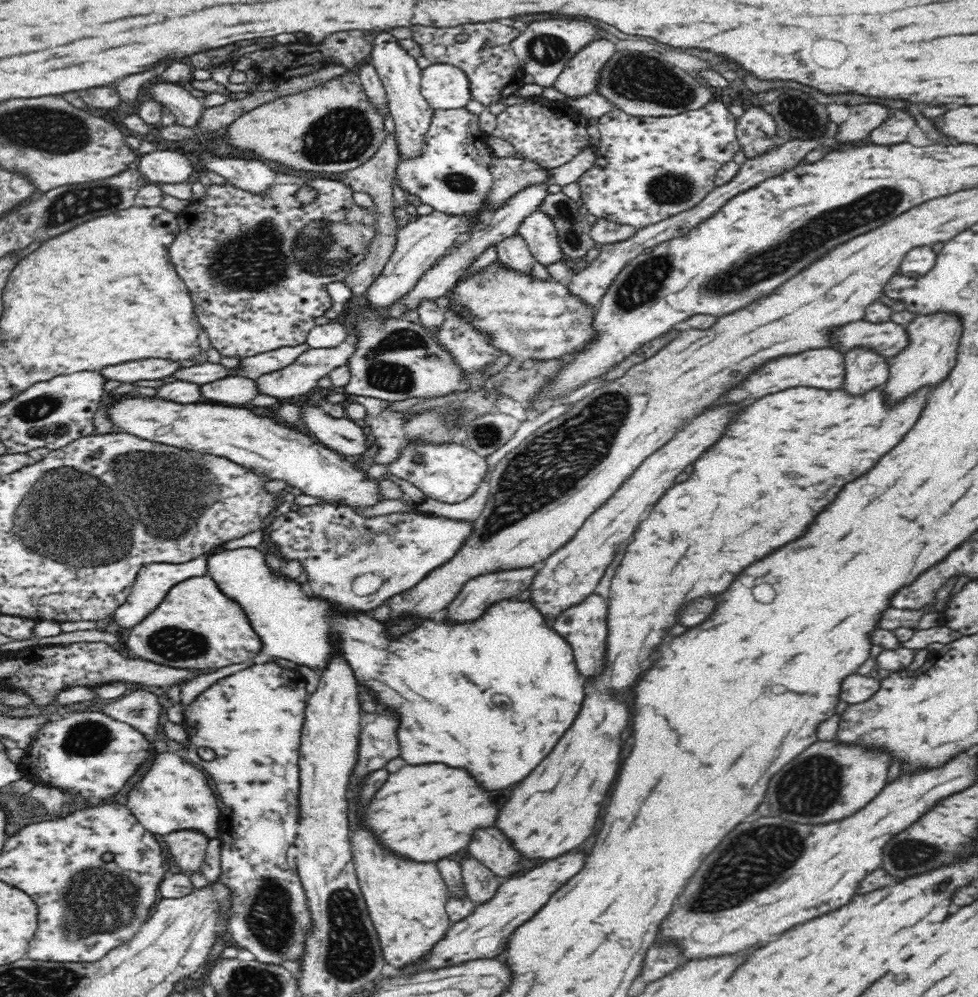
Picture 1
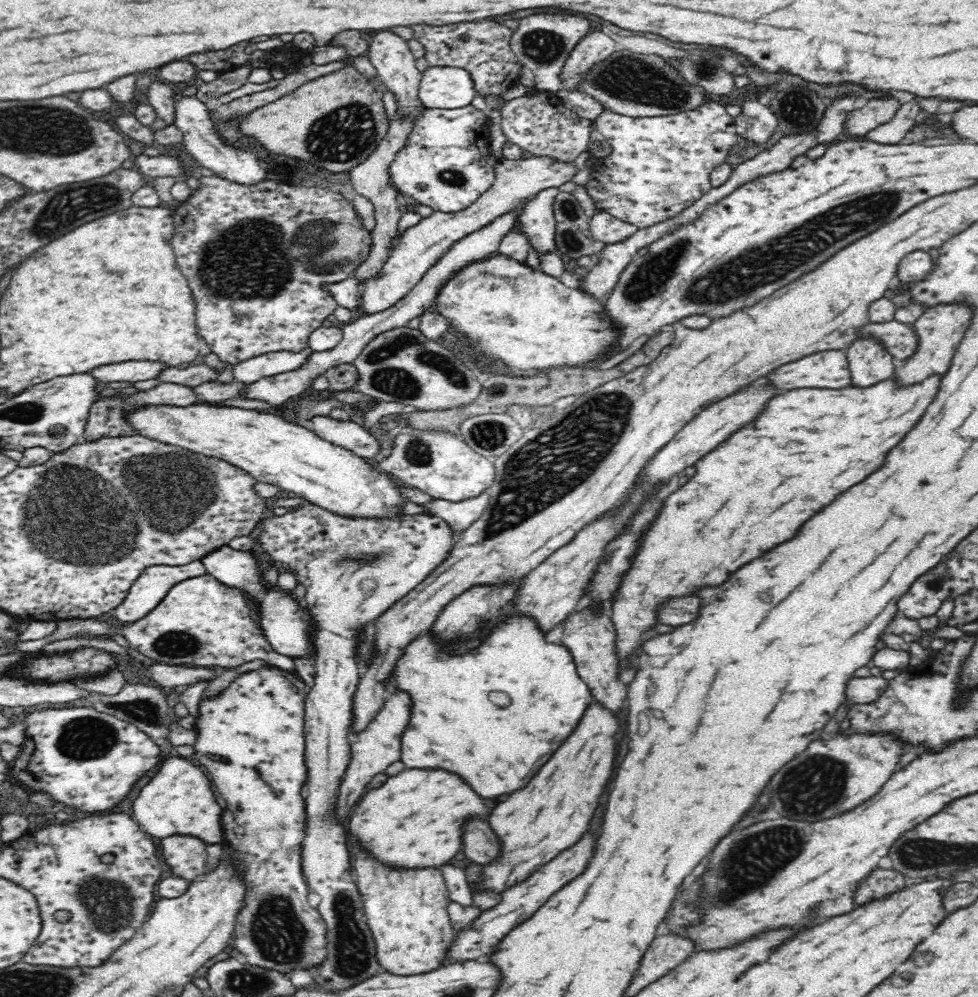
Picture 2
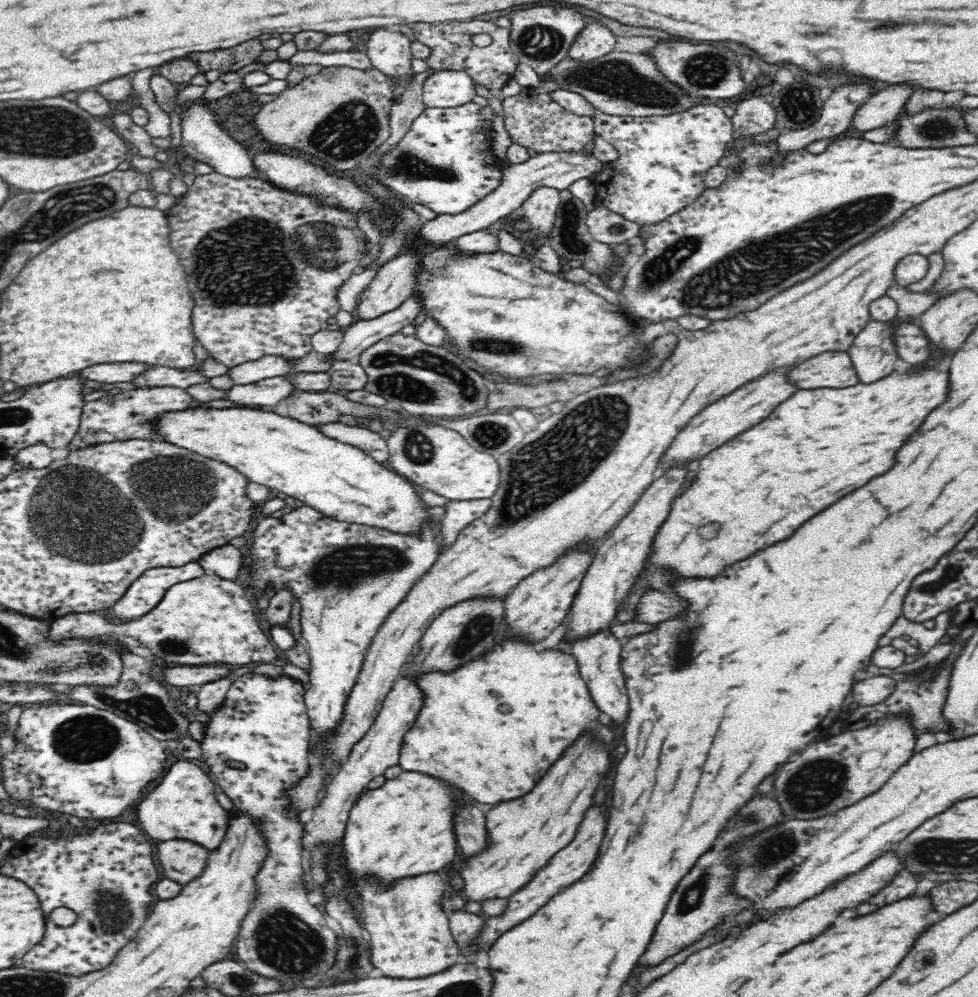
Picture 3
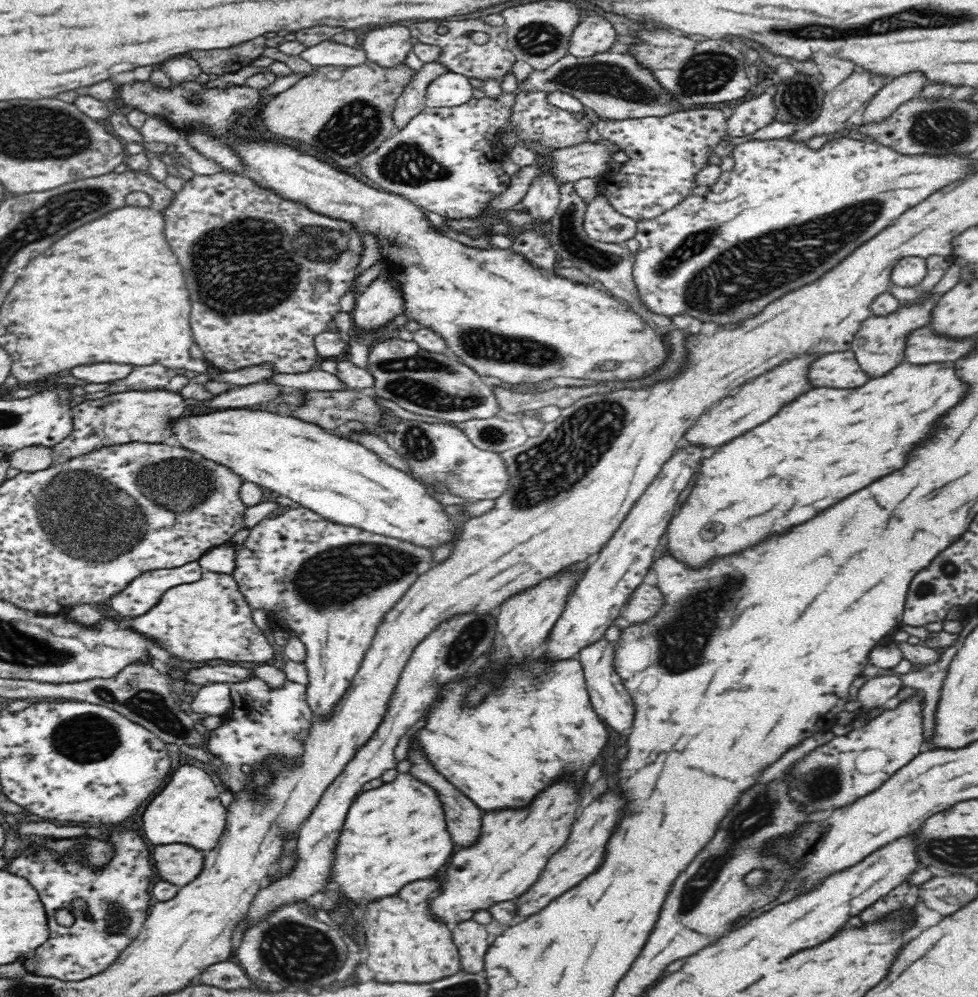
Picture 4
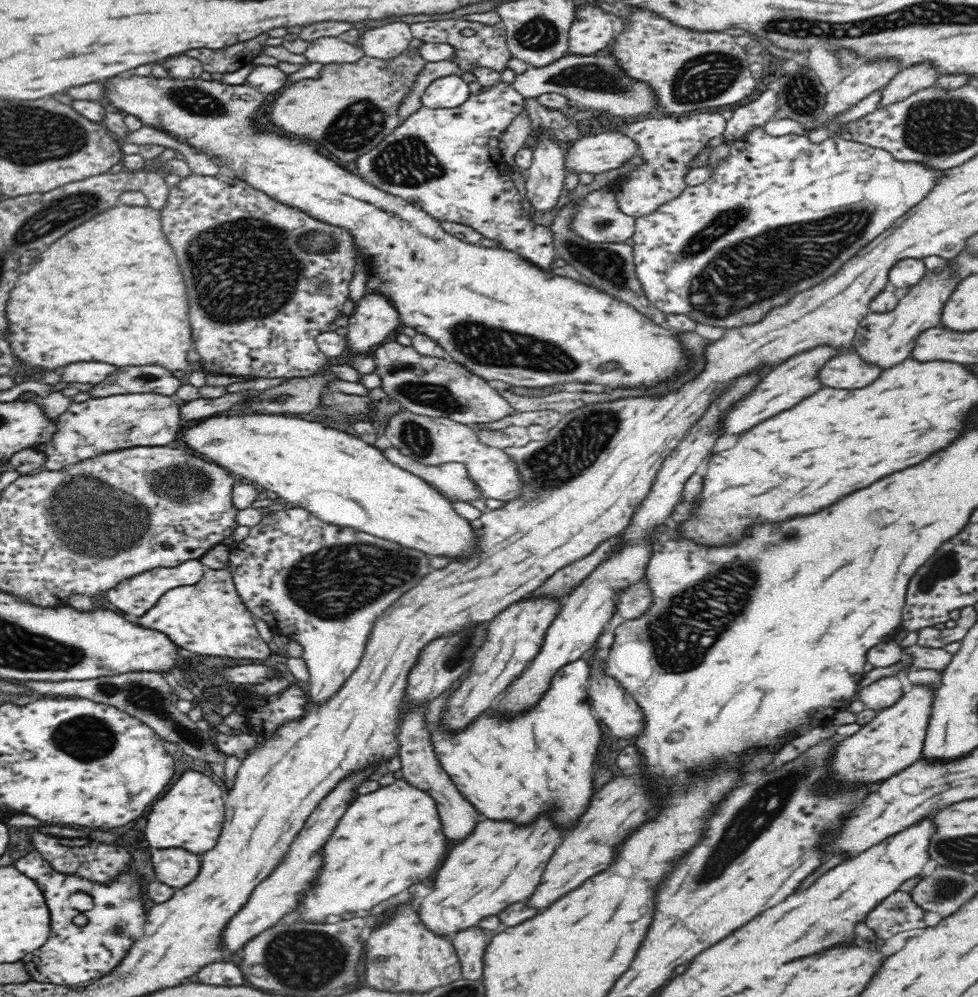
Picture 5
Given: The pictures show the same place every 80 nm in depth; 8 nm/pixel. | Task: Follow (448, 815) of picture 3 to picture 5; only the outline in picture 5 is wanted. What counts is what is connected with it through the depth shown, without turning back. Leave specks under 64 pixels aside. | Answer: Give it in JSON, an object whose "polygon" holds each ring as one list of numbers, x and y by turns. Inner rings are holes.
{"polygon":[[406,778,381,786,368,794,356,794,344,816,334,829,323,850,324,864,315,885,298,904,295,915,306,922,322,922,326,916,346,917,360,910,371,911,374,906,395,898,406,888,428,878,448,852,446,836,440,832,440,816,436,802,424,792,406,782]]}

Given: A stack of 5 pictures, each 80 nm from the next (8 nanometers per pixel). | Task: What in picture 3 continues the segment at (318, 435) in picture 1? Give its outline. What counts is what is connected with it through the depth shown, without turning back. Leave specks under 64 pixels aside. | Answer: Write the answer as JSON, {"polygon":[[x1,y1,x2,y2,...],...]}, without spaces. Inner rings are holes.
{"polygon":[[338,421,318,424,317,428,327,437,362,449,379,463,384,464,390,456,387,440,378,435,378,427,346,425]]}

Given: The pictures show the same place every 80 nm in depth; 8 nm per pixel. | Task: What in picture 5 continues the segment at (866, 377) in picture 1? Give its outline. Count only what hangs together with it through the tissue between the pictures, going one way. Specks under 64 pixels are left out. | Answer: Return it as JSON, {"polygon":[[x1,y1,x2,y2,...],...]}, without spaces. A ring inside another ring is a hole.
{"polygon":[[947,267,937,276,934,276,936,271,932,272,932,276,931,273,926,272,926,277,910,287,910,292,898,302,894,310,887,313,870,312,860,321,852,350,863,362,876,366,882,371,893,368,910,357,914,342,922,330,940,327,942,308,959,282,950,275,950,269]]}

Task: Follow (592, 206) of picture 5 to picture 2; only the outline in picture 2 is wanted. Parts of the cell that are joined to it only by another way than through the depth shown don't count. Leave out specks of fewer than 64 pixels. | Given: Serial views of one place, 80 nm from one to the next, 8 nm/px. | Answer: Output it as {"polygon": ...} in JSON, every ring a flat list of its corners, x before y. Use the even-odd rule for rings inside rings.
{"polygon":[[606,211,597,212,589,219,589,228,595,240,610,245,626,241,637,232,636,226,624,222]]}

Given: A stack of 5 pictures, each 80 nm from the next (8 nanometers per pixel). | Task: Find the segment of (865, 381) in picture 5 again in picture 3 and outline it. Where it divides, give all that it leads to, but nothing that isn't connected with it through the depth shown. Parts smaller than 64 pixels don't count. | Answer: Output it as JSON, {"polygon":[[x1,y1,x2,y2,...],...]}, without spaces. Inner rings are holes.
{"polygon":[[830,351,804,359,784,373,790,385,800,389,842,388,856,384,856,374,850,366,850,355,846,351]]}

